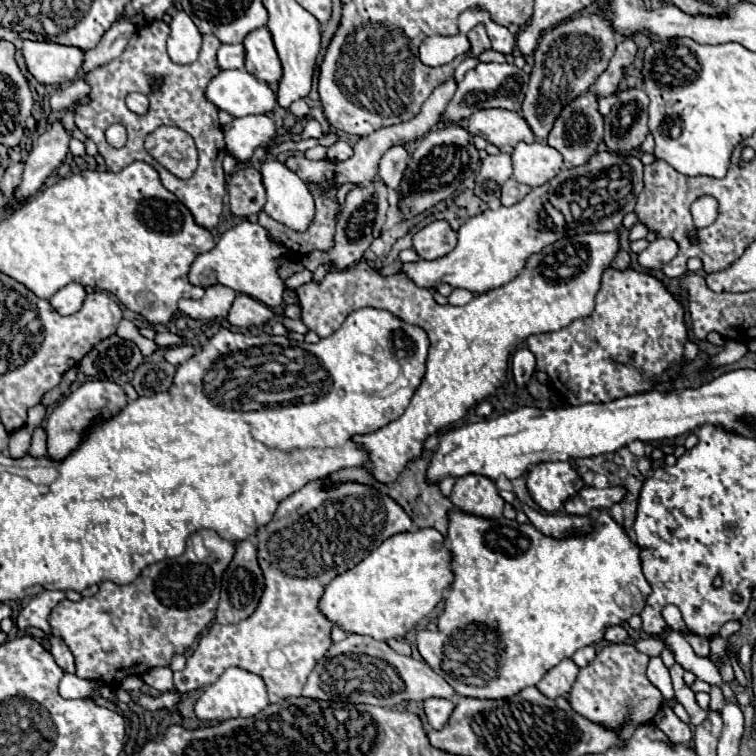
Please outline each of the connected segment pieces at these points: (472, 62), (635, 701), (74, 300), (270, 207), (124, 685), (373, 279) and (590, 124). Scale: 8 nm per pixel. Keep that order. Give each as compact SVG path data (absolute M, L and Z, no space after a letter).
M466 57L460 65L457 67L455 73L454 73L454 79L456 82L460 82L463 80L463 77L467 73L467 71L475 68L477 64L479 63L477 58L473 57Z
M609 643L597 653L593 663L579 671L577 681L569 691L569 703L579 715L605 729L617 731L619 747L631 739L639 725L651 723L665 701L661 691L645 675L647 663L649 657L637 651L635 645Z
M71 283L71 285L65 285L63 289L59 289L51 299L49 303L53 305L53 309L61 315L73 315L75 311L81 309L85 301L85 287L79 285L79 283Z
M265 159L261 161L261 175L263 175L263 185L267 191L267 203L263 207L263 211L273 217L275 221L295 229L295 231L305 231L315 215L315 205L313 205L313 195L309 193L307 185L293 175L293 171L289 171L281 161L277 159Z
M129 676L123 679L119 685L120 688L127 692L138 691L144 685L144 681L140 676Z
M617 233L563 237L541 253L531 255L525 269L513 281L475 295L463 307L437 305L431 291L417 287L405 273L385 277L365 261L345 271L329 271L321 283L311 281L299 287L301 321L319 337L329 337L343 325L349 313L363 307L389 311L397 319L421 327L429 337L427 371L405 413L375 433L353 437L353 443L369 455L369 473L379 483L393 483L407 461L421 455L427 435L459 421L475 403L487 399L503 385L509 357L517 345L529 335L557 331L575 319L591 315L601 275L611 265L617 249Z
M587 91L585 95L577 97L561 111L561 115L557 117L549 133L547 145L551 145L563 155L567 169L573 169L587 163L587 159L597 151L597 145L601 143L601 139L603 139L603 117L597 111L597 97L591 91Z

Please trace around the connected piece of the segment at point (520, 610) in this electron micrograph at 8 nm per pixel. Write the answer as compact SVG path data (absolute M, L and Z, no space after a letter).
M461 511L449 515L449 551L455 581L451 583L445 611L437 621L439 631L419 631L417 649L457 695L475 699L513 697L521 689L537 685L549 669L577 649L599 643L607 627L621 625L633 613L643 611L651 587L641 573L639 547L607 511L599 511L595 521L599 523L589 535L551 539L533 529L531 523L517 525L517 521L507 519L481 519Z

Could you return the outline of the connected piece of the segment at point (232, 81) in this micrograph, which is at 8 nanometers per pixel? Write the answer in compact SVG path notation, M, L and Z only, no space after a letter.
M245 69L221 71L217 77L211 79L205 97L233 117L269 113L277 105L271 87L255 79Z

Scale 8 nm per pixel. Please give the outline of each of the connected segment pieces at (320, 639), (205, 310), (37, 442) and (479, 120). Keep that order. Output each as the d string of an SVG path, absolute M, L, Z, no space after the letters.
M327 479L313 481L305 485L301 491L293 493L285 501L279 503L273 519L257 531L259 539L259 565L265 575L265 591L259 601L259 607L255 613L235 625L219 625L213 623L209 631L199 639L197 649L193 655L187 657L187 667L179 673L175 673L175 689L181 693L207 687L215 683L221 673L227 667L241 667L245 671L251 671L259 675L267 691L271 695L277 695L281 699L287 697L301 697L301 687L305 685L305 679L309 677L309 671L317 665L317 661L325 655L325 651L331 647L331 627L333 623L321 615L317 609L317 601L323 595L325 585L337 577L339 573L351 569L357 561L365 559L373 549L377 549L385 539L413 531L413 523L407 517L407 513L387 495L381 495L373 487L357 485L357 483L345 483L329 489L321 489Z
M213 285L205 291L205 297L201 299L181 299L179 311L195 319L221 319L227 317L235 299L233 295L235 293L231 289Z
M37 427L37 429L35 429L35 433L33 433L33 443L31 443L31 449L29 449L29 455L35 457L35 459L47 455L47 447L45 447L45 431L43 431L43 427Z
M481 109L467 119L467 131L479 135L495 147L515 147L519 141L533 143L535 137L517 111Z

